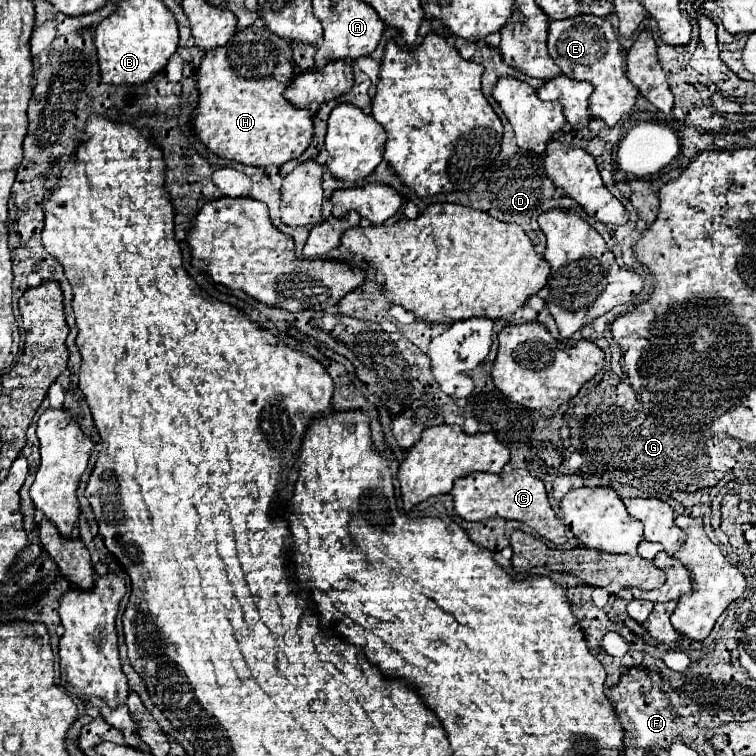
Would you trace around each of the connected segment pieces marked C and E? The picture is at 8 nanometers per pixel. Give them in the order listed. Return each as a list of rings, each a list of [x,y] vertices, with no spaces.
[[[512,470],[508,474],[486,474],[476,472],[466,478],[458,478],[452,488],[454,510],[462,520],[486,520],[486,518],[506,518],[520,520],[534,528],[542,538],[554,544],[566,544],[566,528],[562,520],[554,514],[548,494],[544,490],[544,482],[532,476],[528,470]]]
[[[582,14],[568,20],[552,20],[548,32],[548,52],[564,76],[586,80],[594,86],[590,96],[590,112],[594,118],[604,120],[608,126],[616,126],[616,122],[634,108],[638,88],[626,78],[624,52],[612,24],[606,18]]]

